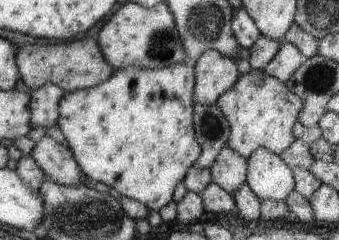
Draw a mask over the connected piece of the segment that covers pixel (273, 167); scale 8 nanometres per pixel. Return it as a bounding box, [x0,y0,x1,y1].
[246,147,296,202]

